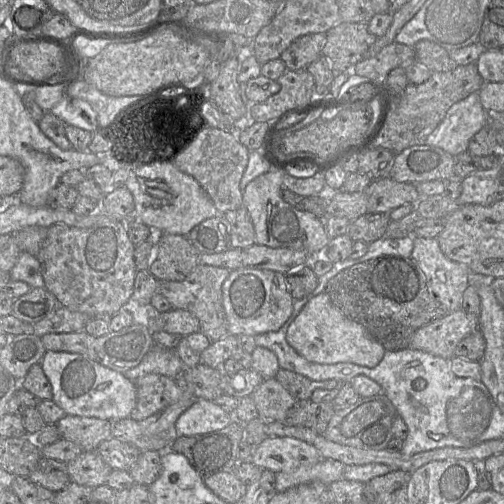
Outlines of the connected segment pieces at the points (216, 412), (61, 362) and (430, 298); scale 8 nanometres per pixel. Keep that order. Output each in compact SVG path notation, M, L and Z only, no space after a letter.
M196 399L177 419L176 430L179 436L207 434L227 427L233 420L233 415L216 402Z
M46 351L40 360L53 392L52 400L66 413L108 421L125 419L136 406L134 382L123 373L109 369L83 355L68 352Z
M369 257L340 271L323 293L330 296L342 314L361 324L386 351L409 348L418 329L448 313L413 258Z

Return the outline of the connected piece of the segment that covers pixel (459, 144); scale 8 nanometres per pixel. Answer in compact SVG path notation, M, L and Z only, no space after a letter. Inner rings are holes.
M473 92L453 104L439 126L427 137L426 144L443 149L453 156L468 151L471 138L489 122L490 113L481 104L479 92Z

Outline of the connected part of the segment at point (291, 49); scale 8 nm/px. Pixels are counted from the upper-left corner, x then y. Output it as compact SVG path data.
M307 34L296 39L281 54L280 60L283 61L287 70L304 70L322 56L325 44L325 34Z

